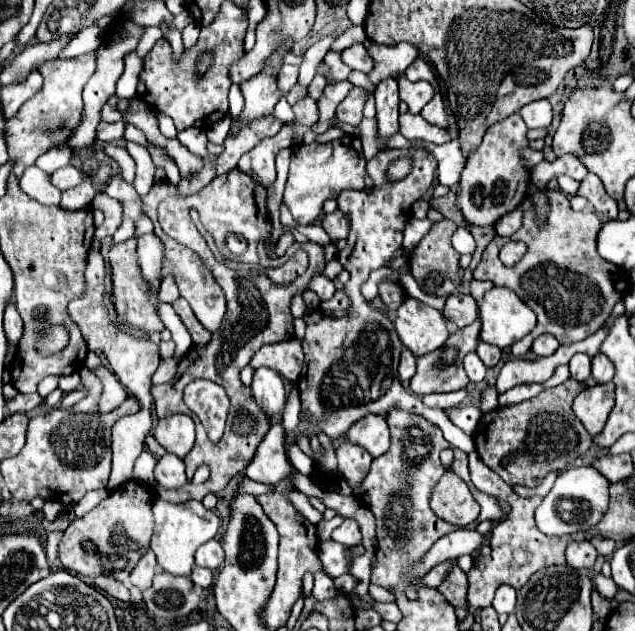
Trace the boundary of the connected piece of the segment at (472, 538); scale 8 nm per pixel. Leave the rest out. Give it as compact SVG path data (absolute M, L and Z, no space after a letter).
M464 528L454 530L432 546L432 550L424 556L424 562L420 562L420 570L424 570L424 574L426 574L432 566L436 566L448 558L456 558L462 554L474 554L482 546L484 538L486 536L480 534L478 530L464 530Z

